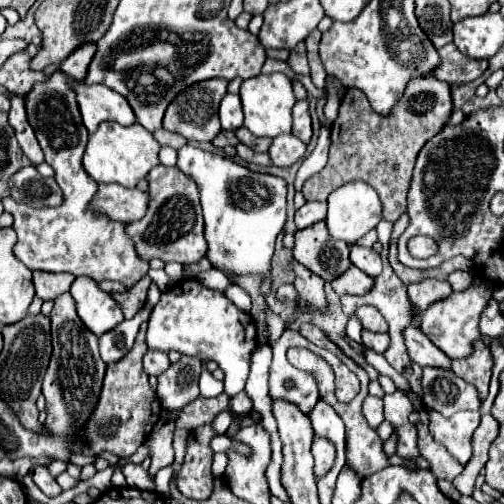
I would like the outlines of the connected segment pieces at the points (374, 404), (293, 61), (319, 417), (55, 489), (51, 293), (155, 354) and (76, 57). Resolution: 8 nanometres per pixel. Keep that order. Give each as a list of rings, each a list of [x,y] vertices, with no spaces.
[[[367,395],[363,401],[363,417],[371,427],[379,427],[383,423],[383,399]]]
[[[299,43],[289,59],[287,59],[287,65],[293,69],[293,73],[297,75],[309,75],[309,65],[307,65],[307,55],[305,55],[305,43]]]
[[[319,401],[313,411],[309,411],[309,419],[313,423],[315,433],[323,439],[329,439],[337,447],[337,457],[345,457],[345,427],[335,409],[325,401]]]
[[[35,465],[35,467],[29,471],[29,475],[33,477],[35,485],[37,485],[47,497],[55,497],[55,495],[61,493],[61,487],[59,487],[57,481],[49,475],[47,467],[43,467],[43,465]]]
[[[33,271],[35,293],[37,293],[37,297],[41,297],[43,301],[55,299],[55,297],[59,297],[61,293],[69,291],[73,279],[75,279],[75,277],[69,275],[69,273],[53,275],[53,273],[45,273],[45,271]]]
[[[147,351],[147,355],[143,357],[143,371],[145,371],[149,377],[161,375],[167,367],[169,367],[167,353],[161,353],[161,351]]]
[[[83,43],[81,47],[77,47],[77,51],[73,51],[73,55],[61,61],[61,69],[75,79],[83,79],[93,55],[95,55],[95,43]]]

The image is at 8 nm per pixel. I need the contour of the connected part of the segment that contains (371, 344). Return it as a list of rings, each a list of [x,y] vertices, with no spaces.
[[[365,329],[361,331],[361,341],[363,341],[365,347],[369,347],[373,351],[379,351],[379,353],[387,351],[387,347],[389,347],[389,335],[371,333],[371,331],[365,331]]]

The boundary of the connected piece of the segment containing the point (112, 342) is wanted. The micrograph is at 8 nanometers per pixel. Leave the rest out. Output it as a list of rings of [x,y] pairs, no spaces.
[[[151,283],[149,287],[149,295],[147,295],[147,301],[145,305],[141,307],[141,311],[133,317],[133,319],[125,319],[123,323],[119,323],[117,327],[113,327],[113,331],[107,331],[105,335],[99,337],[99,351],[101,351],[101,359],[105,363],[113,363],[113,361],[119,361],[131,347],[133,347],[133,341],[135,341],[135,335],[139,331],[139,325],[143,321],[147,321],[151,309],[155,307],[155,303],[159,301],[159,287],[157,283]]]

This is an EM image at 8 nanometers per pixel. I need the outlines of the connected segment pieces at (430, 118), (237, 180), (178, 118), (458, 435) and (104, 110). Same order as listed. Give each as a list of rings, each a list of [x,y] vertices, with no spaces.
[[[429,75],[411,79],[405,95],[401,95],[397,107],[393,107],[389,115],[377,115],[363,91],[345,89],[339,117],[331,125],[329,161],[323,171],[303,183],[305,201],[327,201],[329,193],[337,187],[349,181],[363,181],[377,191],[383,203],[383,219],[395,223],[407,209],[405,197],[415,159],[421,147],[443,129],[451,109],[451,87],[435,77],[429,79]]]
[[[183,145],[177,167],[191,175],[201,191],[201,207],[205,219],[207,259],[215,269],[227,277],[261,275],[261,295],[271,293],[271,257],[275,239],[285,225],[285,197],[287,183],[283,177],[269,173],[255,173],[235,163],[229,157],[203,151],[193,145]]]
[[[205,79],[201,83],[189,85],[185,91],[181,91],[167,107],[163,117],[163,127],[183,135],[189,141],[213,141],[213,137],[221,131],[219,125],[219,103],[227,93],[227,81],[225,79]]]
[[[429,411],[431,423],[447,423],[443,427],[431,425],[431,435],[437,443],[441,443],[461,465],[467,465],[473,451],[471,451],[471,435],[477,429],[481,419],[479,411],[459,411],[457,415],[443,419],[439,413]]]
[[[77,85],[77,103],[89,133],[95,133],[103,121],[117,121],[121,125],[135,123],[135,113],[127,99],[105,85]]]

